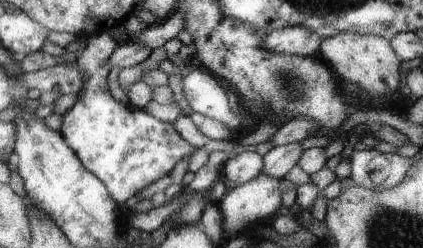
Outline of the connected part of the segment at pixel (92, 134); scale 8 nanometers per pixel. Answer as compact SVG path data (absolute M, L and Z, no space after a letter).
M107 31L88 38L85 50L76 60L79 70L86 72L80 90L82 96L63 117L60 132L83 166L100 178L112 198L124 206L126 200L140 194L146 186L168 176L174 166L188 158L196 148L176 132L172 122L164 122L131 102L122 104L112 98L105 85L105 76L110 74L110 60L118 46Z

